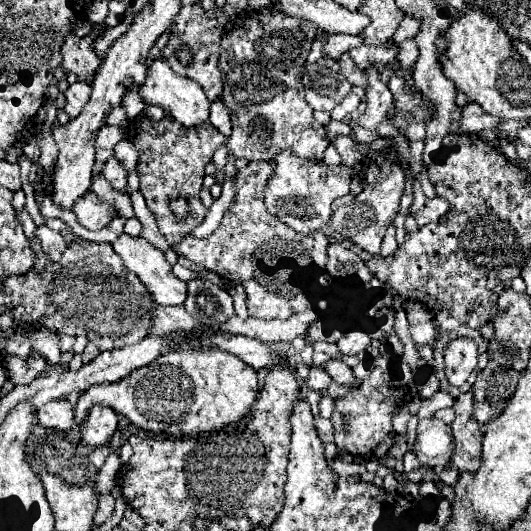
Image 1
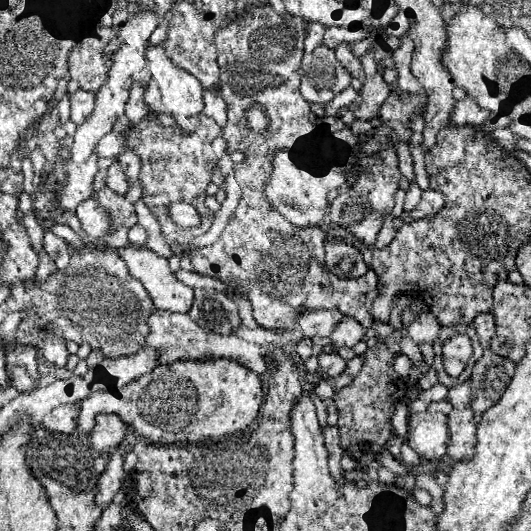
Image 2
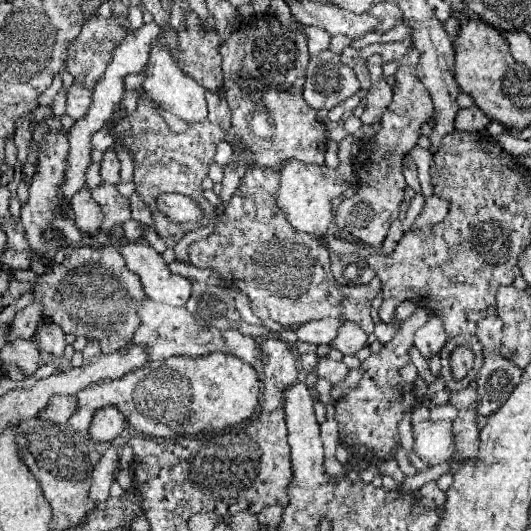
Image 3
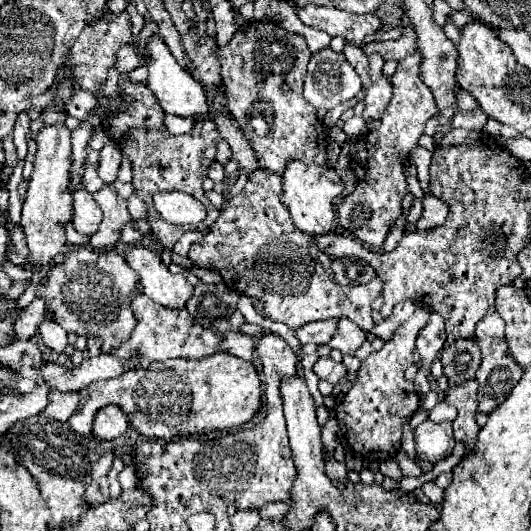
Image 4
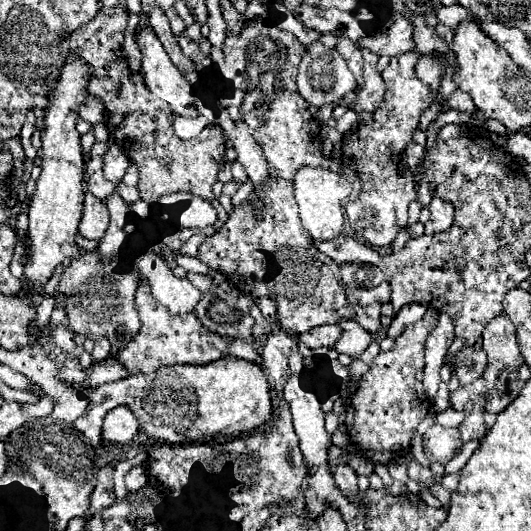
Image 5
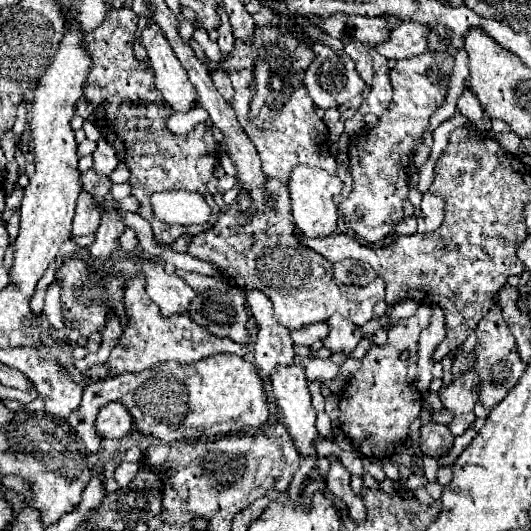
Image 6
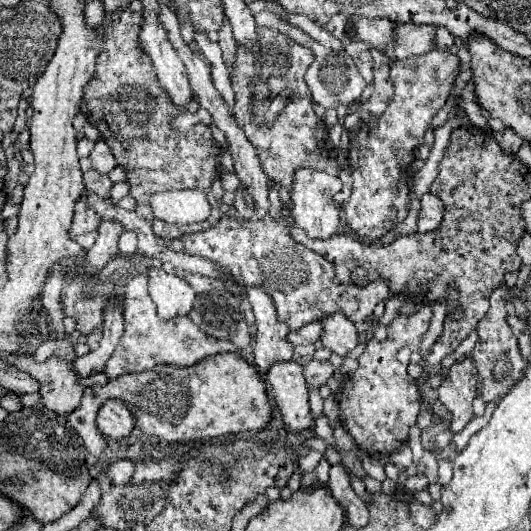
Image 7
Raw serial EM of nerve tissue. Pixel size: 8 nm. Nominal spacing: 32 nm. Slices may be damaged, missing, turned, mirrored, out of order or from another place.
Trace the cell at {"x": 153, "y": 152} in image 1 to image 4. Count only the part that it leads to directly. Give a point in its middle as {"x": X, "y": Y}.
{"x": 160, "y": 162}

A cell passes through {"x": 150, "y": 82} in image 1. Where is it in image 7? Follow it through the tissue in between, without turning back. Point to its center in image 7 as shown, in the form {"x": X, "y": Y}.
{"x": 172, "y": 76}

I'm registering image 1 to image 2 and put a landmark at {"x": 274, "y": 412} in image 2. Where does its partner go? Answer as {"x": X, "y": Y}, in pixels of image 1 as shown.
{"x": 270, "y": 405}

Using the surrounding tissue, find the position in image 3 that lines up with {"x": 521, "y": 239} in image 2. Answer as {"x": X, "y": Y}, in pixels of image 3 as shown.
{"x": 525, "y": 246}

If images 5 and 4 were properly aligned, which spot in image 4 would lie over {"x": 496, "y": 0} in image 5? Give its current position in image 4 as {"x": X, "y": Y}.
{"x": 504, "y": 3}

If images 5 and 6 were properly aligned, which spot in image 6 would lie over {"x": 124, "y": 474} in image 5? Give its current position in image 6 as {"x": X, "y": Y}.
{"x": 116, "y": 471}

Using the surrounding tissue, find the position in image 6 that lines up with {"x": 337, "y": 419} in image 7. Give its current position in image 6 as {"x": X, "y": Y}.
{"x": 337, "y": 419}

